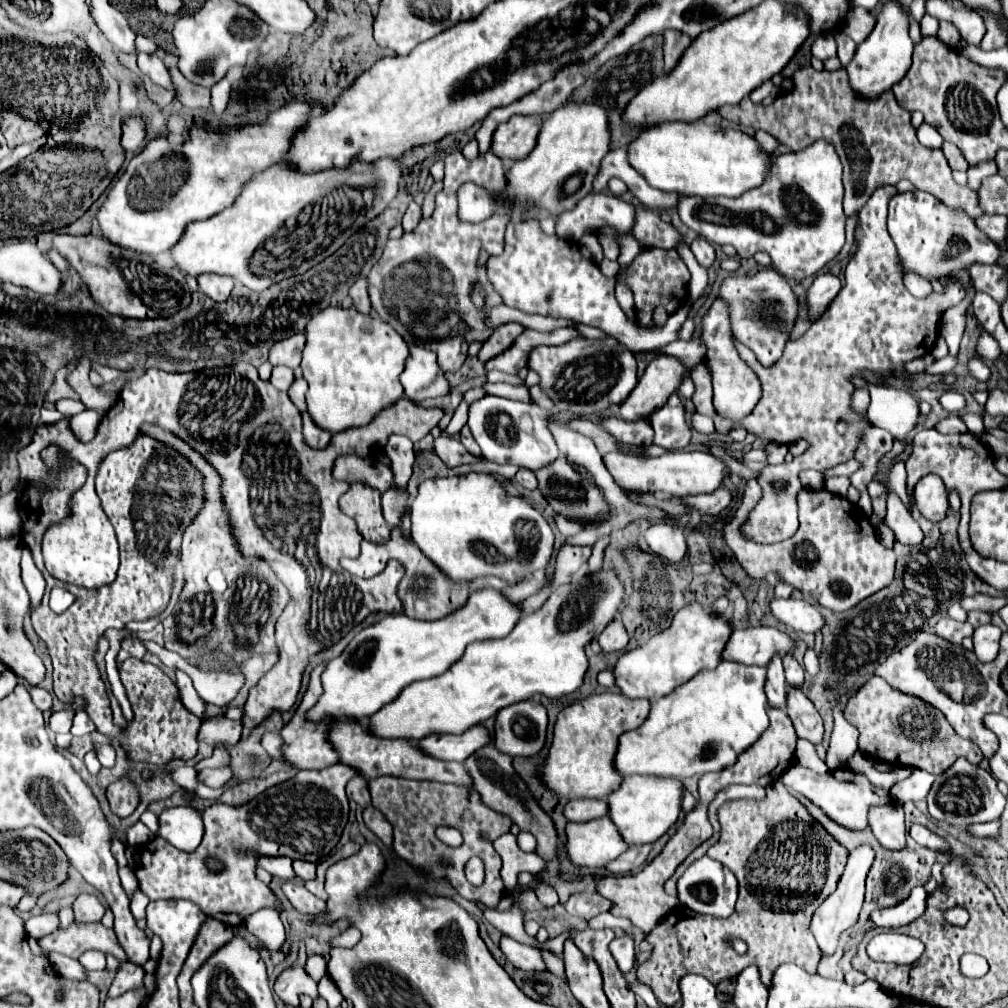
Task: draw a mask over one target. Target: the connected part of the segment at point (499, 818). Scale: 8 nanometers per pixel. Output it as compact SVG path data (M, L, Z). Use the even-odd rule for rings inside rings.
M380 776L370 780L368 788L372 794L372 806L378 808L394 828L394 850L400 858L404 858L412 868L422 870L436 880L446 878L454 886L454 890L466 900L474 900L474 902L480 900L484 906L496 908L496 904L504 896L504 884L500 878L502 860L492 848L492 840L496 840L500 834L510 832L512 820L506 814L488 808L472 786ZM438 826L458 828L464 836L464 844L458 848L442 844L434 834ZM482 834L486 834L486 838L482 838ZM472 856L482 858L486 864L486 880L482 886L472 886L464 876L464 864ZM440 858L450 860L452 866L450 868L440 866Z

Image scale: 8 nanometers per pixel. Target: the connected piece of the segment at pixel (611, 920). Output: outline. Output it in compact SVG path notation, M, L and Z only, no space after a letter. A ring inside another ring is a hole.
M604 912L599 914L598 916L592 918L588 922L588 926L592 929L604 929L604 928L622 928L622 929L630 929L633 925L630 920L626 918L620 918L613 916L610 912Z

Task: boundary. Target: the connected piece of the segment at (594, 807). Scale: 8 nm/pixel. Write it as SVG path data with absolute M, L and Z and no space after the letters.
M576 798L568 802L564 814L570 822L590 822L608 816L608 802L606 798Z

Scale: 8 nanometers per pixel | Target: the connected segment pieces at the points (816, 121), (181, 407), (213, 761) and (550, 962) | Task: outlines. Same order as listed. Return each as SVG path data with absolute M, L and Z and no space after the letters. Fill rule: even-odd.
M804 66L794 74L794 88L790 92L778 94L778 98L770 106L754 104L746 96L738 106L720 106L716 112L722 118L726 118L728 122L734 122L738 126L748 126L752 130L766 130L776 140L780 140L780 144L788 146L794 152L808 148L808 144L816 142L818 138L824 138L826 142L830 142L836 148L836 152L842 160L842 166L844 166L842 184L846 188L846 192L844 192L844 214L846 216L858 214L860 208L868 202L868 198L874 194L874 190L878 186L886 186L886 184L894 186L902 178L910 180L918 190L930 192L934 198L944 202L948 208L964 210L964 214L968 214L970 218L978 218L984 214L984 210L978 202L978 194L972 192L970 188L962 188L954 182L954 178L950 174L950 166L948 166L942 150L940 148L926 148L918 142L916 128L910 122L912 114L896 102L892 90L886 90L884 94L880 94L874 100L864 100L850 88L848 74L844 68L840 68L836 72L828 72L828 70L816 72L812 66Z
M236 362L232 366L198 372L164 372L160 368L150 368L144 376L126 384L118 402L104 414L96 438L88 444L82 444L72 434L68 420L36 426L32 442L18 452L20 480L28 484L30 474L44 468L44 462L40 462L40 450L48 446L48 442L56 442L56 446L64 448L70 458L88 468L88 481L92 481L100 462L110 452L132 444L142 422L154 422L172 430L214 464L224 480L222 494L232 516L232 534L238 540L242 554L266 558L290 590L290 604L276 622L280 658L250 690L244 704L242 740L246 740L250 732L272 714L284 714L292 708L300 690L302 672L312 654L336 644L372 612L402 612L396 588L404 576L404 568L398 560L390 560L386 570L370 580L352 576L340 566L340 556L360 552L362 536L356 522L338 508L340 490L348 490L348 484L332 478L332 462L340 454L348 452L368 456L376 444L378 448L384 446L384 440L388 440L390 434L408 434L412 442L418 442L438 424L440 418L442 410L438 408L424 410L408 400L398 400L392 408L378 412L368 426L338 432L334 434L330 448L316 452L302 440L300 412L288 394L276 390L268 380L262 380L252 364ZM252 484L258 484L258 488L252 490L250 498ZM268 500L272 502L268 504ZM316 516L320 516L320 522L314 536L316 556L312 564L304 550L300 550L300 536L286 536L294 530L300 532L300 528L316 528ZM256 522L260 526L256 526Z
M218 750L218 752L214 752L208 760L202 760L198 766L196 766L196 770L202 770L202 768L218 768L218 766L224 766L224 762L226 762L226 750L222 752L222 750Z
M539 950L542 954L542 958L544 958L544 962L546 962L546 966L548 966L548 970L550 970L550 972L554 972L556 976L560 976L560 978L566 978L566 974L564 974L564 962L562 962L562 958L558 958L558 956L552 956L552 953L546 950Z

